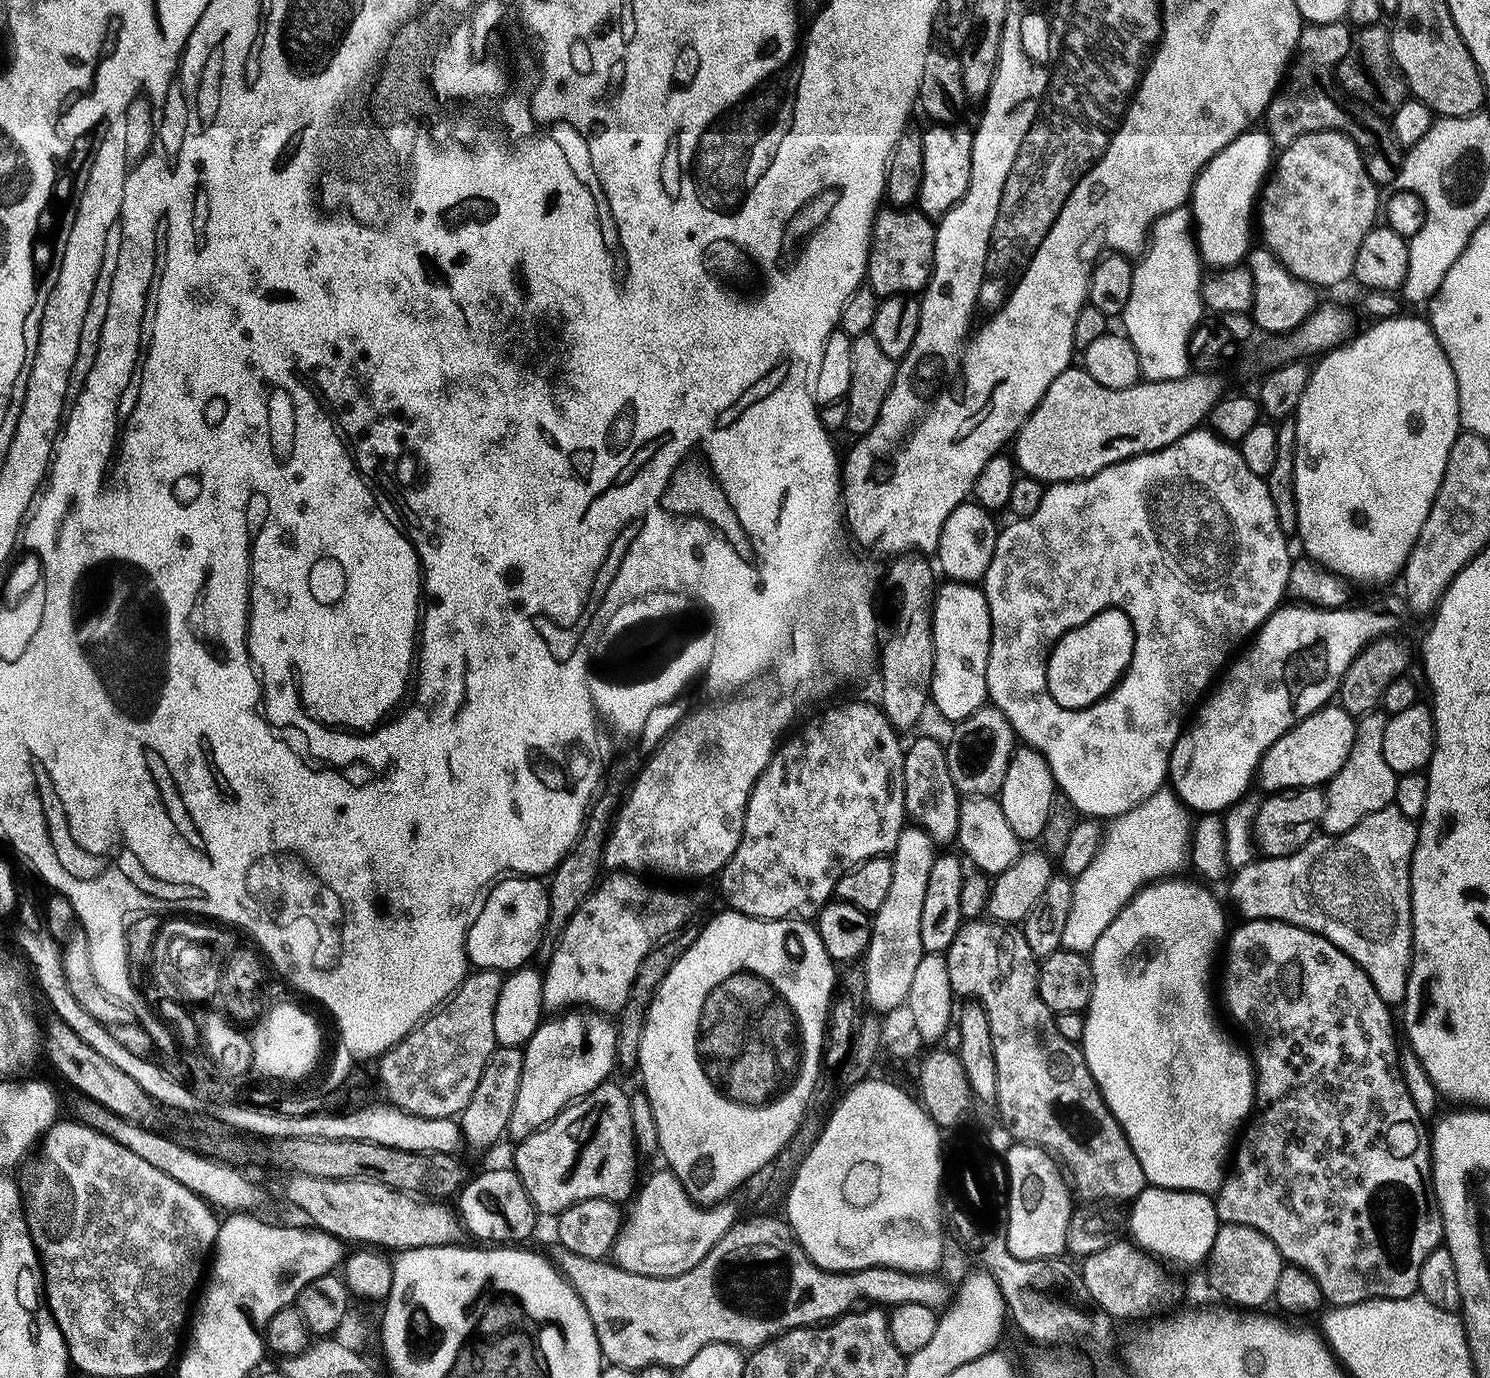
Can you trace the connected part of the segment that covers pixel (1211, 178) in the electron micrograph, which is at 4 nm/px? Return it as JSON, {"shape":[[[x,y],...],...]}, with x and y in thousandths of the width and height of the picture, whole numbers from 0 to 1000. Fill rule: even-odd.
{"shape":[[[850,95],[834,96],[823,106],[804,126],[800,136],[799,150],[805,188],[811,195],[827,194],[837,187],[842,175],[842,155],[846,137],[855,118],[855,105]]]}

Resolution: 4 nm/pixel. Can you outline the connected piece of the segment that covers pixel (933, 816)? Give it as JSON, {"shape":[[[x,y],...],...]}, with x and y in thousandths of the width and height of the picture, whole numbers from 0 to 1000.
{"shape":[[[617,534],[612,541],[610,539],[607,542],[605,573],[609,594],[629,613],[638,613],[643,605],[643,591],[646,578],[640,570],[640,565],[638,565],[636,544],[633,539],[630,540],[626,534]]]}

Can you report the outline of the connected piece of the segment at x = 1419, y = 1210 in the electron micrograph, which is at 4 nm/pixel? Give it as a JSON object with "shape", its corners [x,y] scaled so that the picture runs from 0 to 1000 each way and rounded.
{"shape":[[[835,668],[828,676],[826,674],[823,688],[823,685],[821,729],[824,731],[825,736],[840,751],[839,766],[843,779],[843,800],[842,809],[834,819],[834,827],[829,834],[826,850],[815,868],[817,886],[819,889],[830,888],[846,893],[858,906],[865,918],[870,917],[873,924],[881,926],[882,930],[887,935],[888,943],[892,947],[911,946],[915,943],[938,943],[951,940],[953,937],[952,925],[954,922],[954,916],[960,913],[963,906],[967,905],[969,888],[964,872],[964,865],[961,863],[960,824],[957,821],[957,816],[956,819],[953,813],[950,798],[940,776],[940,763],[937,761],[937,749],[934,747],[935,732],[928,727],[928,724],[925,724],[925,718],[922,718],[919,710],[917,710],[915,704],[903,692],[898,689],[898,687],[895,687],[884,676],[860,668]]]}

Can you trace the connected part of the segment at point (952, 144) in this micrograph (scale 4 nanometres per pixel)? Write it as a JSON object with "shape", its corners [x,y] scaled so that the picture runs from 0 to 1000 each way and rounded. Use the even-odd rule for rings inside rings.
{"shape":[[[626,93],[619,97],[619,102],[619,131],[616,133],[617,138],[617,153],[630,161],[648,141],[651,135],[651,123],[652,123],[652,102],[654,97],[650,93]]]}

